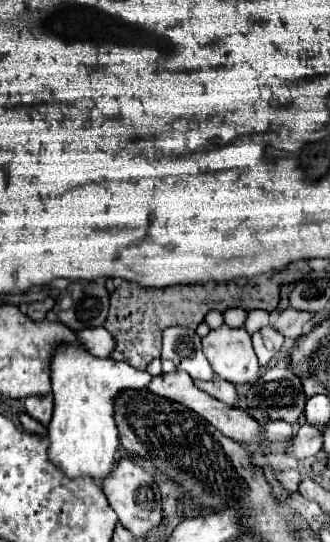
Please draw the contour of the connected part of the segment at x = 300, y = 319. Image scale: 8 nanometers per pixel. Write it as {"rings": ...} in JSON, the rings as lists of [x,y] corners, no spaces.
{"rings":[[[289,308],[283,312],[271,314],[271,328],[277,328],[277,332],[281,332],[287,340],[297,340],[305,332],[307,322],[311,318],[313,318],[313,314]]]}

